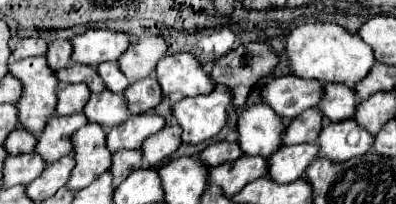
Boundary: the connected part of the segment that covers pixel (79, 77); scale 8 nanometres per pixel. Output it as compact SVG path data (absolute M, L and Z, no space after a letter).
M70 63L68 67L60 69L58 73L60 83L86 83L94 93L104 91L106 85L102 83L102 79L98 79L98 71L94 71L94 67L90 65L82 65L82 63Z

